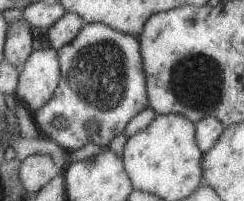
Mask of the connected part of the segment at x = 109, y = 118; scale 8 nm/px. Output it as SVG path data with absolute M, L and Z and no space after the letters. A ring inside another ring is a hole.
M100 23L84 24L69 43L56 49L56 54L59 83L52 98L31 113L35 127L67 153L87 143L108 147L127 121L148 106L138 38ZM54 117L63 117L63 129L53 127ZM87 123L95 123L97 132L87 131Z

